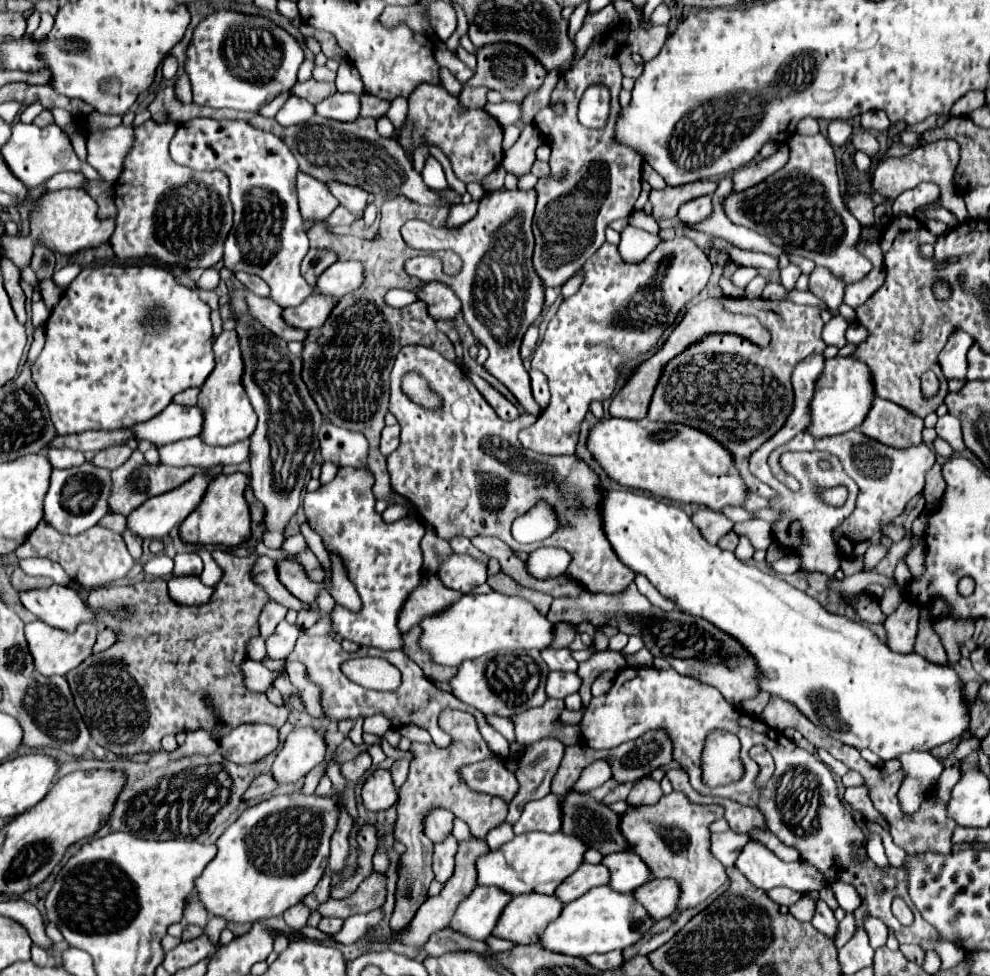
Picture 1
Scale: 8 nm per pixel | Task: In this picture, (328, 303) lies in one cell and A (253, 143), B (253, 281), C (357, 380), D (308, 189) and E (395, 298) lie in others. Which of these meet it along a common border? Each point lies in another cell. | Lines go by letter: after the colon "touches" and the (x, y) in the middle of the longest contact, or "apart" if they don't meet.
A: touches (301, 302)
B: apart
C: touches (327, 318)
D: apart
E: apart

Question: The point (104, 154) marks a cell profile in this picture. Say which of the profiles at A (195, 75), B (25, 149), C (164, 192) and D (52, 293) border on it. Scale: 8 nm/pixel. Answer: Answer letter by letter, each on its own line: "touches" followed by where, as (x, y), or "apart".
A: apart
B: touches (94, 169)
C: touches (126, 155)
D: apart

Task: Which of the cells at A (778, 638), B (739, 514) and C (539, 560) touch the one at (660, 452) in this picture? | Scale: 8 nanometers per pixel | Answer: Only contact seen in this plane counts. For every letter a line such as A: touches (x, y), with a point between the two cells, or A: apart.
A: touches (651, 494)
B: touches (731, 506)
C: apart

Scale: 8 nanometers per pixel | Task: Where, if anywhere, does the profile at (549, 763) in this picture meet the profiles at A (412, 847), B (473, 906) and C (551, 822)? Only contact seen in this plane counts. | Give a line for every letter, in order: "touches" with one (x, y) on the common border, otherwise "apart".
A: touches (507, 812)
B: apart
C: touches (527, 803)

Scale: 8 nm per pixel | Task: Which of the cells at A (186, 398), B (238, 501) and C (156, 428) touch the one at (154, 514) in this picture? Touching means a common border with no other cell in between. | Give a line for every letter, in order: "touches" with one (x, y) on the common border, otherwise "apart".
A: apart
B: touches (199, 502)
C: apart

